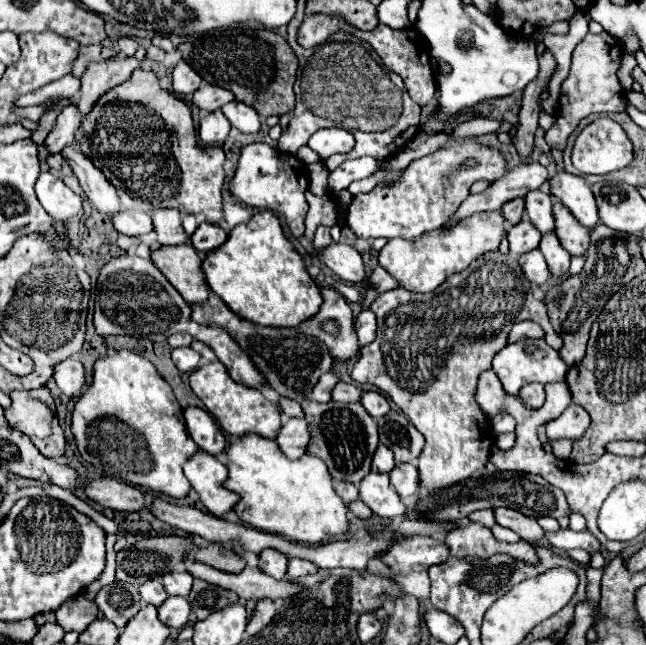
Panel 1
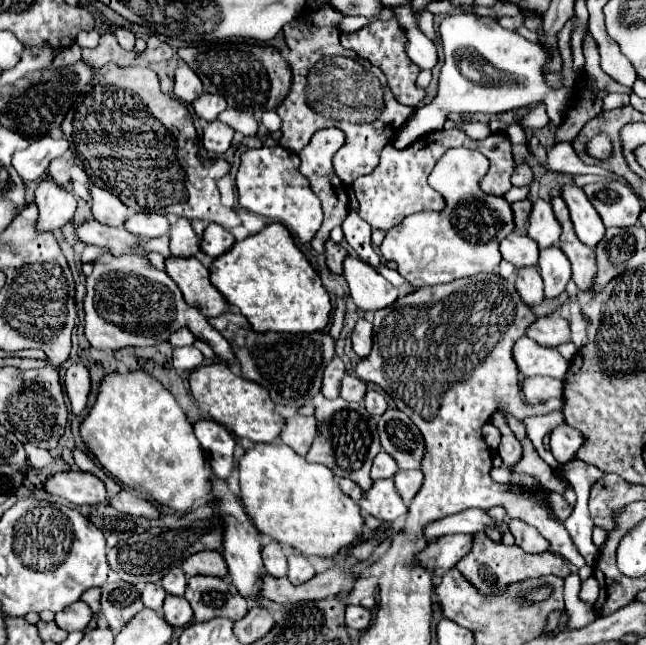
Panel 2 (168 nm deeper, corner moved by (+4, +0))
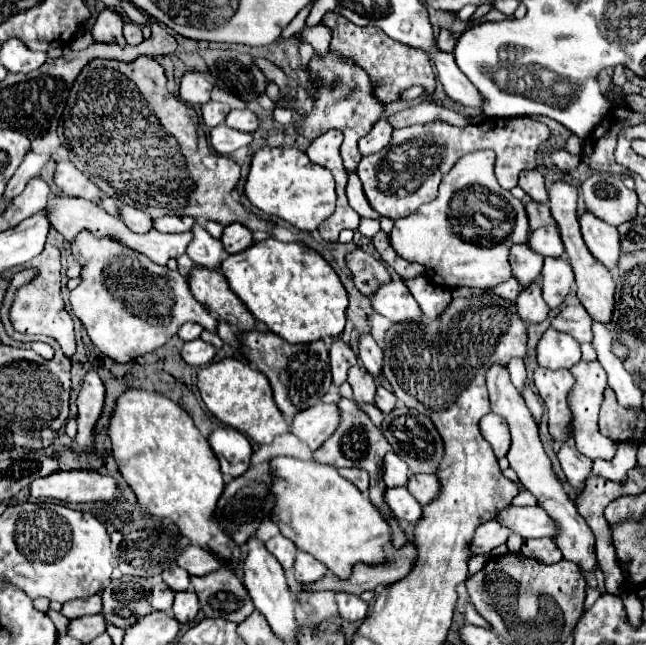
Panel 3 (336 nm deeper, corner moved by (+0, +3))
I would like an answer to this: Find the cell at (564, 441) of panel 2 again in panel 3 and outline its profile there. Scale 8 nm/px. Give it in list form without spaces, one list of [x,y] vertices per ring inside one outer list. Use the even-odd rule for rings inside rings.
[[[565,440],[561,450],[559,450],[559,462],[561,462],[561,468],[567,476],[567,482],[575,488],[575,490],[581,490],[583,488],[583,482],[585,478],[589,476],[589,468],[591,468],[591,460],[587,456],[583,456],[575,444],[571,440]]]

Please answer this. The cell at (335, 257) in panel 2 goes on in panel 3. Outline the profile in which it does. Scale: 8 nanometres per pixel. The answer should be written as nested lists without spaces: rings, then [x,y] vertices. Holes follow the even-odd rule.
[[[353,250],[345,256],[345,262],[351,270],[351,278],[357,286],[357,290],[365,296],[369,296],[369,292],[375,292],[381,284],[389,282],[391,276],[387,272],[387,268],[375,260],[371,254],[363,252],[363,250]]]

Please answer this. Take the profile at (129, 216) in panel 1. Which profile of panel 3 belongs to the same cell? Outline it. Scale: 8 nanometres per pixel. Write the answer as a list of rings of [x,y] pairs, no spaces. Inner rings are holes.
[[[161,216],[153,220],[153,228],[159,232],[189,232],[195,224],[195,218],[177,218],[177,216]]]

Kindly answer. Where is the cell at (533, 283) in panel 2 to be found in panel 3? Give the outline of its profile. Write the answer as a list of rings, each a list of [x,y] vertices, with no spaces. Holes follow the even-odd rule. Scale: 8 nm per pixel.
[[[529,284],[529,288],[523,288],[517,298],[517,312],[525,322],[541,322],[547,318],[549,306],[541,298],[541,284]]]

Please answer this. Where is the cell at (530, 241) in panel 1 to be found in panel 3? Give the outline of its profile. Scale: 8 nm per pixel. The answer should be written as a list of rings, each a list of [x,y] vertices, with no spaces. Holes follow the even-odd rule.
[[[515,244],[509,250],[509,264],[513,268],[513,276],[521,282],[521,286],[529,286],[539,278],[543,268],[543,256],[529,250],[527,244]]]

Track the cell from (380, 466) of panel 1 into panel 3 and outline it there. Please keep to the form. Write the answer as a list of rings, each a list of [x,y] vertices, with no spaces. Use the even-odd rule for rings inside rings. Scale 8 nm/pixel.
[[[389,452],[383,460],[383,480],[389,488],[393,486],[405,486],[407,480],[409,480],[409,468],[407,464],[395,454],[395,452]]]

